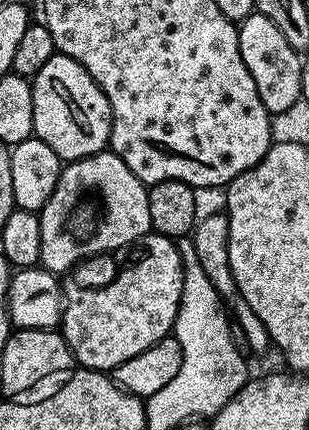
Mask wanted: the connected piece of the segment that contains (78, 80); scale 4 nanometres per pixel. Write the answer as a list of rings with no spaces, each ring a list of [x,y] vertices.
[[[56,54],[31,80],[34,135],[55,151],[60,161],[80,160],[104,151],[111,142],[111,107],[99,84],[73,58]]]

